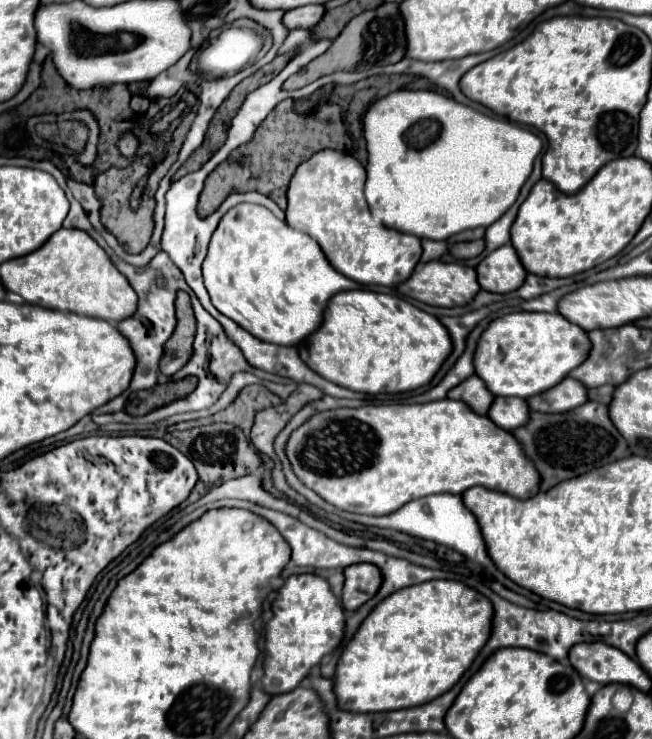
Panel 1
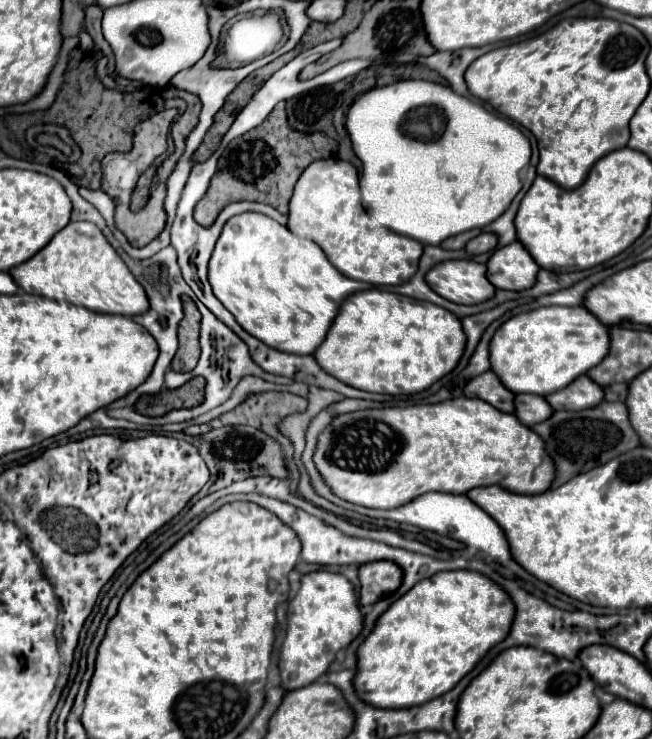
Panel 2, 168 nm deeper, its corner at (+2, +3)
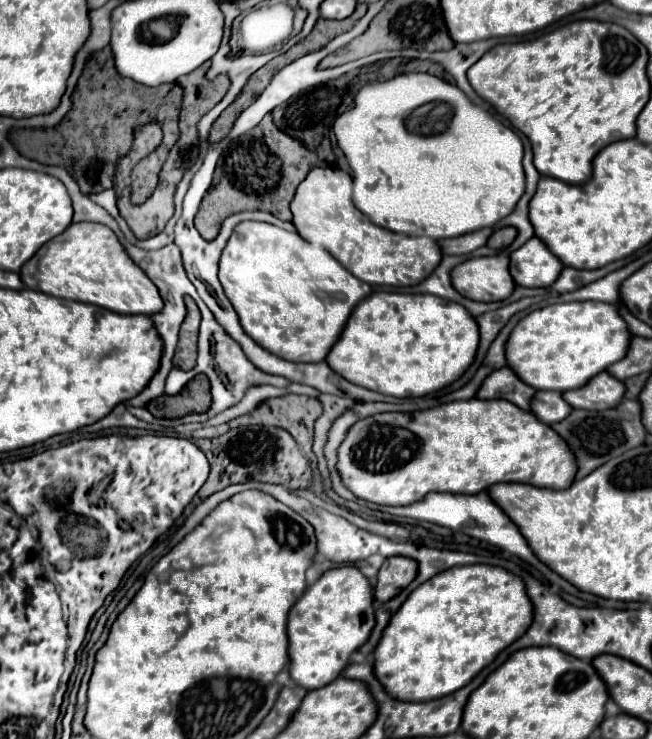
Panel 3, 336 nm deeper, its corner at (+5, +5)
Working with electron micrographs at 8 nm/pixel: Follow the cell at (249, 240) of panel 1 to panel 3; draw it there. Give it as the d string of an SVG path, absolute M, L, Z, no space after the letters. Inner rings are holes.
M241 222L221 256L219 280L239 314L243 330L271 354L291 362L323 362L339 340L353 308L373 292L343 268L325 248L305 242L297 232L287 232L265 222Z

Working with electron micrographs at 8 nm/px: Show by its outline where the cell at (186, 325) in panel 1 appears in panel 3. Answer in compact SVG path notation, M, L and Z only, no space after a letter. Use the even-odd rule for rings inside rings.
M185 296L185 304L187 304L187 318L179 332L179 344L175 350L173 364L181 370L191 370L197 358L197 332L199 332L201 312L191 296Z

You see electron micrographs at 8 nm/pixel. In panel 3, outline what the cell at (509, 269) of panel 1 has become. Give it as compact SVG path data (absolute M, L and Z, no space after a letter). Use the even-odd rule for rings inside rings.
M537 238L511 252L511 276L517 286L551 286L563 268L563 262Z

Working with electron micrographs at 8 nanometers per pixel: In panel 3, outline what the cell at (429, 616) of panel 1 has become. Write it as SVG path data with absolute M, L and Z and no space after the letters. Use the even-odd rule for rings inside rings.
M489 564L455 566L415 588L395 612L375 648L375 672L385 684L385 690L397 696L397 700L423 702L441 698L469 684L501 650L525 634L531 620L533 604L527 596L525 582L519 580L517 574Z

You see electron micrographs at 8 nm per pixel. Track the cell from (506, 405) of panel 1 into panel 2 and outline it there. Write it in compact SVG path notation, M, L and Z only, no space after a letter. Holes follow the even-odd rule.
M516 394L514 414L524 426L534 426L536 422L542 422L548 414L552 414L552 408L548 408L548 402L544 400L544 396Z

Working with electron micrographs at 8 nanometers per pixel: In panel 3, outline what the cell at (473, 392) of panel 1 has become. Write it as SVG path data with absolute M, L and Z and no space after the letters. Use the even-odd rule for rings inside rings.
M501 368L483 382L477 398L505 398L523 410L531 410L535 392L537 388L525 384L511 368Z

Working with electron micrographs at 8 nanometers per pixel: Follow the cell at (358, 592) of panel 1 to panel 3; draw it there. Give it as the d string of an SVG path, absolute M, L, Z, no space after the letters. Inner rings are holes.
M407 556L387 558L379 570L375 600L387 602L395 598L403 588L407 588L417 576L417 562Z

